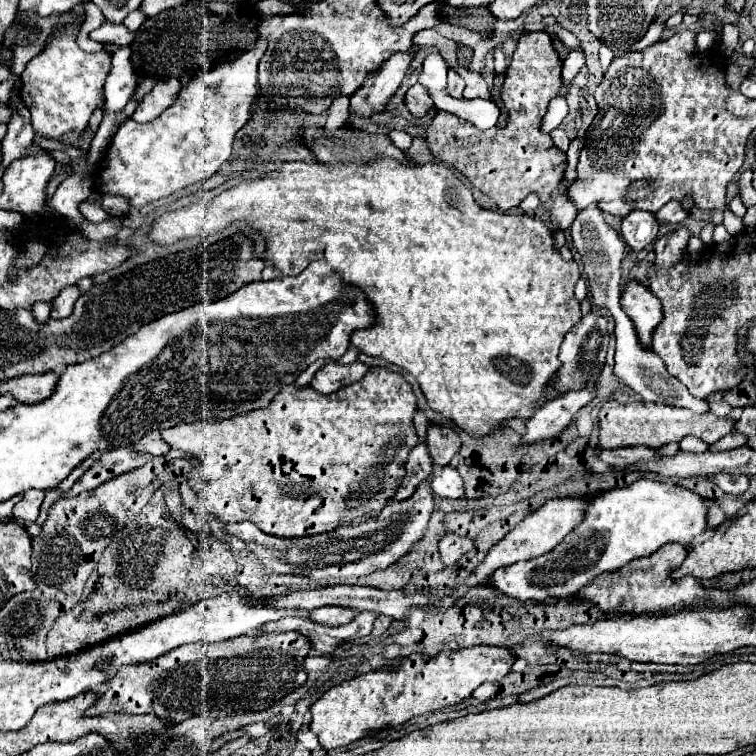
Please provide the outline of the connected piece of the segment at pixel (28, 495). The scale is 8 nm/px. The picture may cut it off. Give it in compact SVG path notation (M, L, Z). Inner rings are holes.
M25 492L21 502L13 508L13 518L21 524L21 526L29 526L37 520L39 516L39 508L41 508L41 502L45 498L45 492Z

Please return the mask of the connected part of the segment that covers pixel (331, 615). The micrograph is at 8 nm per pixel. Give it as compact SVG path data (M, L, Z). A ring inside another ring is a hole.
M323 606L319 610L313 612L313 620L319 624L327 624L327 626L341 626L351 622L357 616L355 610L351 608L341 608L341 606Z

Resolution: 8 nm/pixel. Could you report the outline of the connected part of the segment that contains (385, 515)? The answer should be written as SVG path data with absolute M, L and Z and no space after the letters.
M429 480L421 482L409 500L391 500L379 516L369 518L359 526L341 526L337 530L309 536L309 538L277 538L261 532L253 522L229 524L229 534L245 540L247 548L263 562L267 574L297 574L315 580L343 578L353 580L367 576L377 570L385 570L401 556L405 556L411 546L425 534L429 516L433 512L433 496L429 492Z

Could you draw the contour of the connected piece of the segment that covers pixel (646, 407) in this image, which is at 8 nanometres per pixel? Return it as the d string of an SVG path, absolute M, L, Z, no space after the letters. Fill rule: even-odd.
M609 400L599 410L599 448L613 450L625 446L647 446L647 448L661 448L669 442L681 442L685 436L695 436L707 444L713 444L727 436L733 430L733 422L727 418L719 418L713 412L705 412L701 416L689 414L685 408L673 408L665 404L653 402L633 402L633 404L619 404Z

